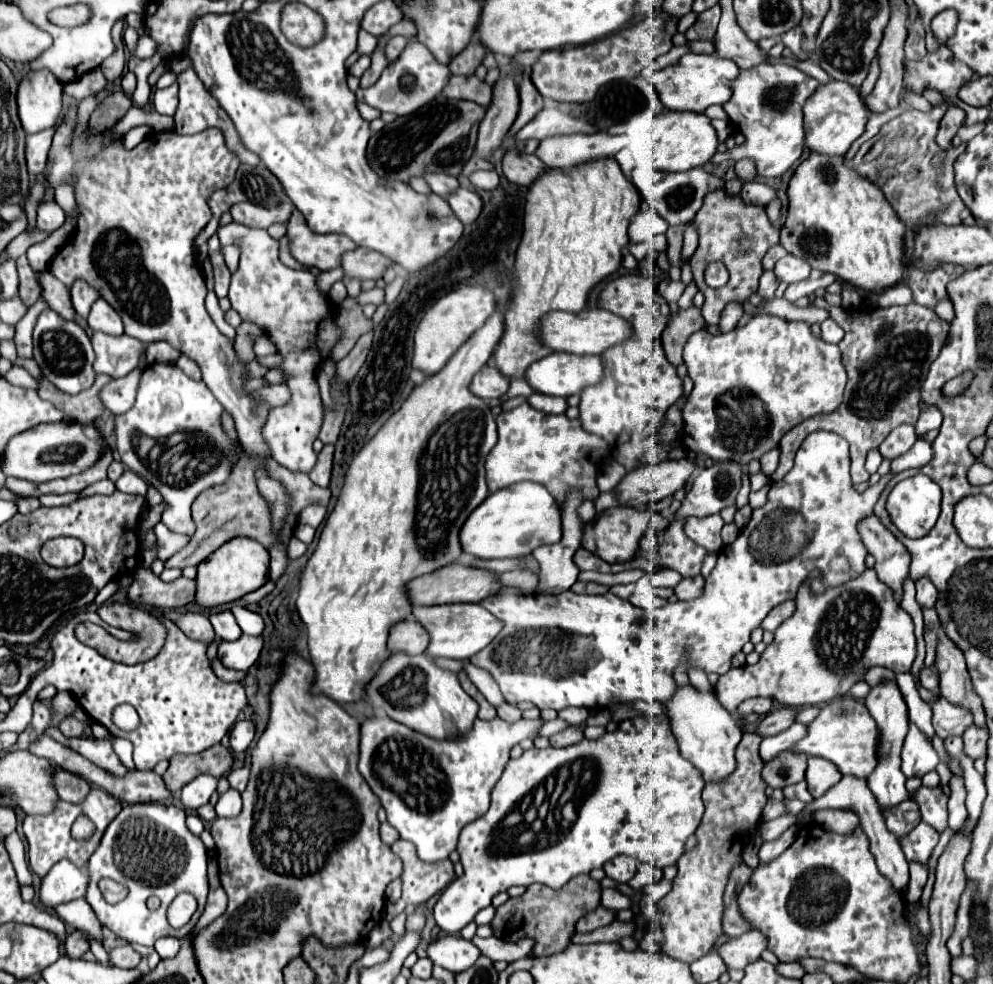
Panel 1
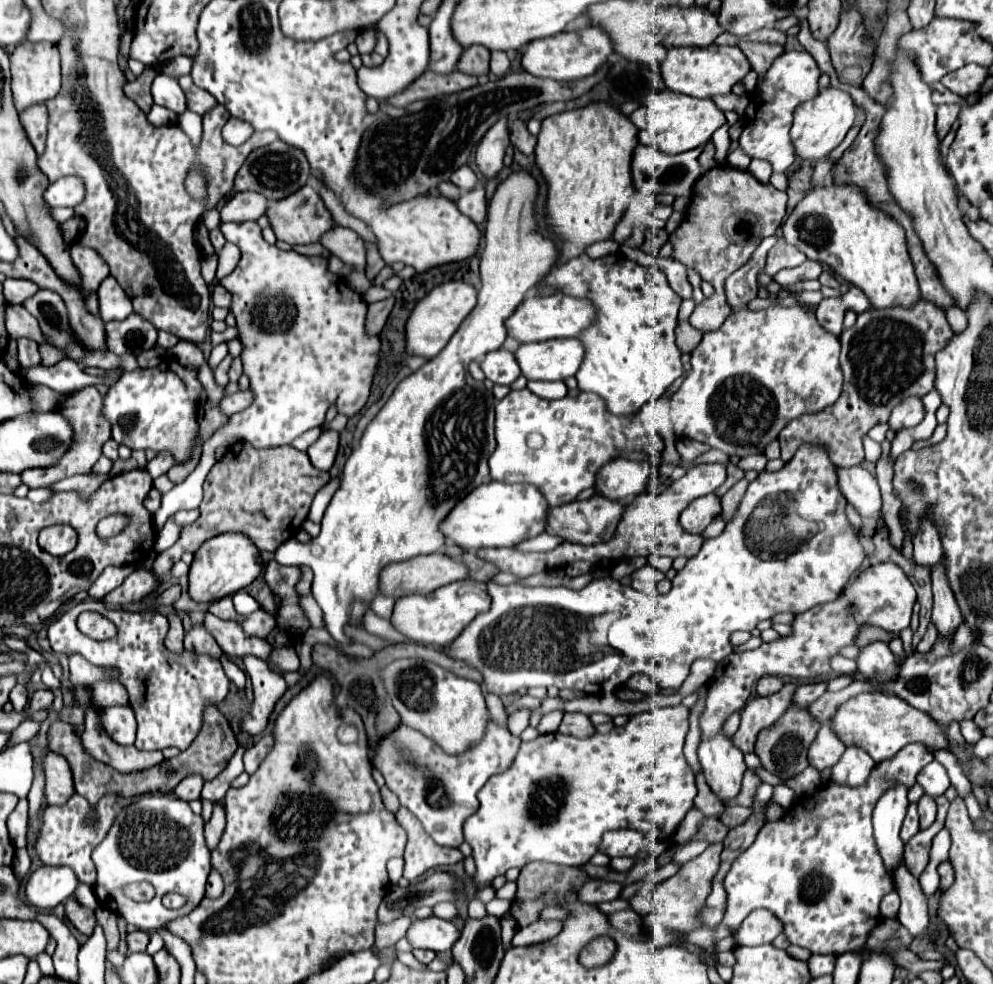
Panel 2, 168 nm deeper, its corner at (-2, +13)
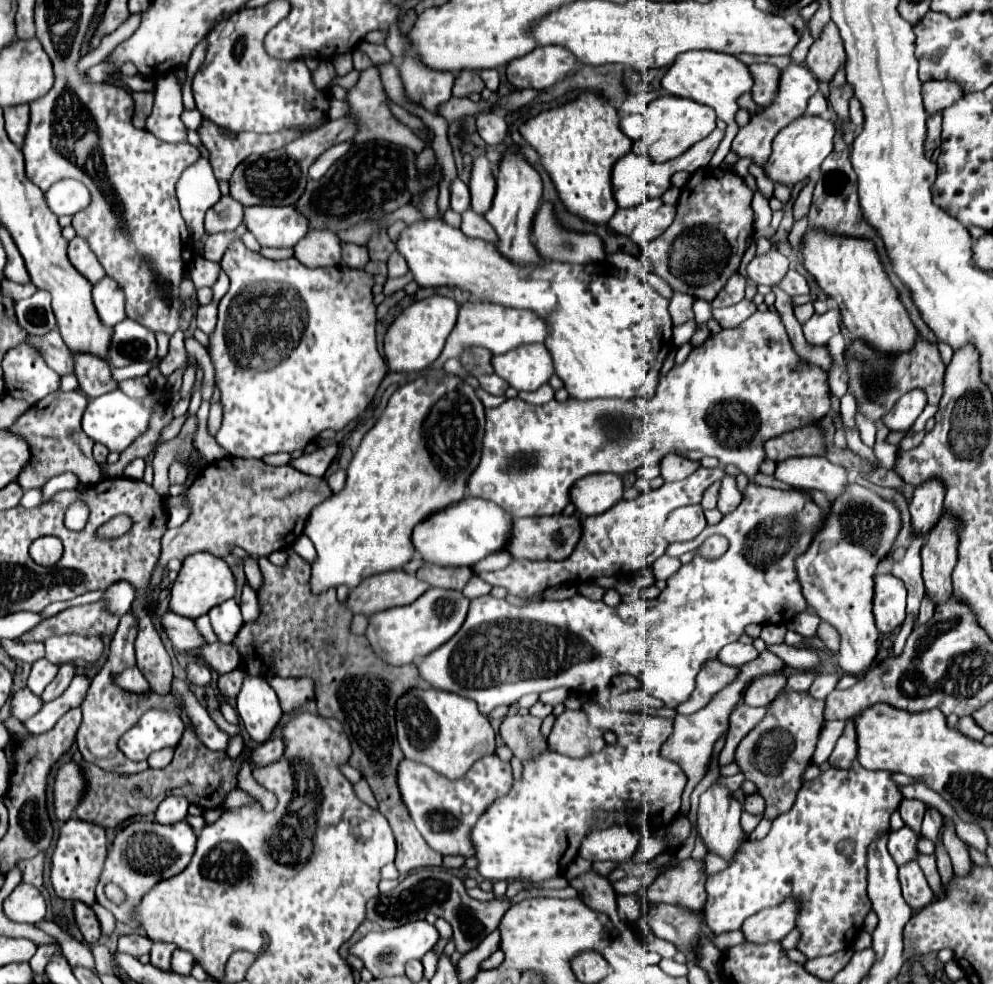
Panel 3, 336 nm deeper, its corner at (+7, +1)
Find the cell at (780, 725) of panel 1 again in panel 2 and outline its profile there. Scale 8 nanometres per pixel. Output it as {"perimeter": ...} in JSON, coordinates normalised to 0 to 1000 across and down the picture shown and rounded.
{"perimeter":[[[818,693],[818,695],[812,695],[812,697],[804,697],[802,703],[800,703],[800,709],[798,709],[798,715],[806,717],[806,720],[812,720],[822,709],[826,709],[830,703],[832,703],[830,693]]]}

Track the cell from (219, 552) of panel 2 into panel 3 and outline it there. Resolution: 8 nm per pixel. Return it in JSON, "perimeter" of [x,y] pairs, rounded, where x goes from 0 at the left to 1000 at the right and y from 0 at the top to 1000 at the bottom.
{"perimeter":[[[198,561],[186,567],[178,589],[172,596],[172,608],[170,608],[170,620],[176,624],[182,624],[186,628],[200,628],[208,624],[215,616],[231,610],[237,606],[237,587],[231,579],[231,575],[208,561]]]}

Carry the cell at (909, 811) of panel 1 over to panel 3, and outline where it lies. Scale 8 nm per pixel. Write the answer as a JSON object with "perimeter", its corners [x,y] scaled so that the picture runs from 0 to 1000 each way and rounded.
{"perimeter":[[[913,839],[897,846],[895,854],[893,854],[893,864],[895,864],[895,868],[903,880],[909,880],[909,878],[921,874],[921,870],[923,870],[923,848]]]}

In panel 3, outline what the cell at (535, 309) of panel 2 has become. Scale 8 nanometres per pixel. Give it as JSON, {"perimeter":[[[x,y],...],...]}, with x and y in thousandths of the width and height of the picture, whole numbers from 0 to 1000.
{"perimeter":[[[470,305],[462,309],[462,323],[456,333],[456,337],[450,343],[450,350],[436,370],[436,374],[444,374],[448,366],[460,364],[468,354],[474,352],[486,352],[494,356],[494,360],[507,360],[515,354],[521,354],[523,350],[531,348],[547,348],[553,339],[553,331],[547,323],[537,319],[535,315],[519,315],[519,313],[509,313],[503,309],[494,307],[480,307],[480,305]]]}

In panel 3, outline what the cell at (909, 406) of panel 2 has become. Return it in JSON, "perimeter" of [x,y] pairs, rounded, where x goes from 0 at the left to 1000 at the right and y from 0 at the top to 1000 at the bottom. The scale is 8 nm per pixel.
{"perimeter":[[[917,396],[915,400],[909,400],[899,417],[895,417],[895,421],[891,421],[889,429],[895,437],[913,437],[919,433],[919,429],[923,427],[923,423],[927,421],[927,417],[932,415],[932,398],[930,396]]]}

